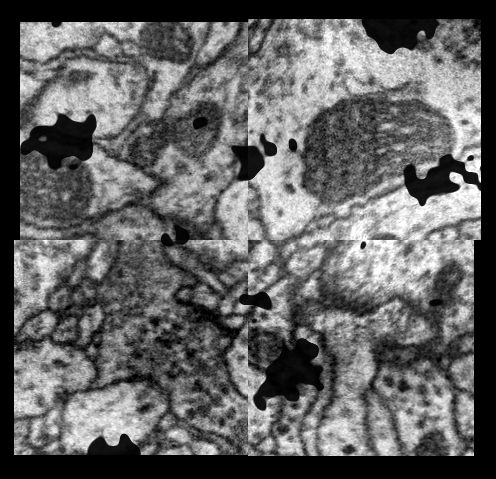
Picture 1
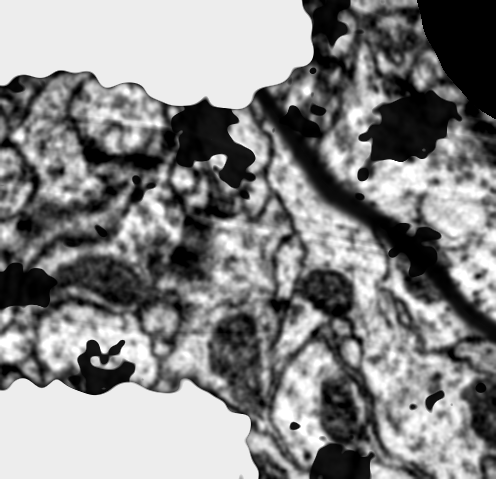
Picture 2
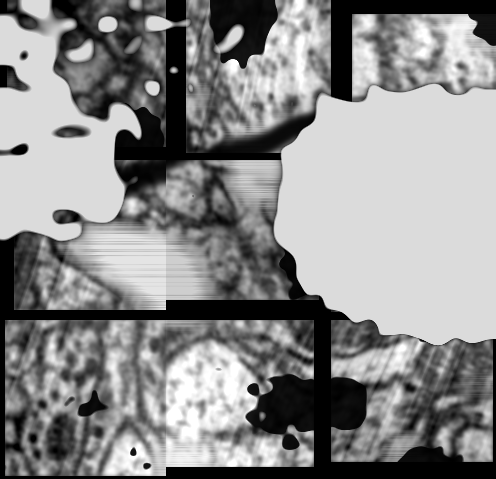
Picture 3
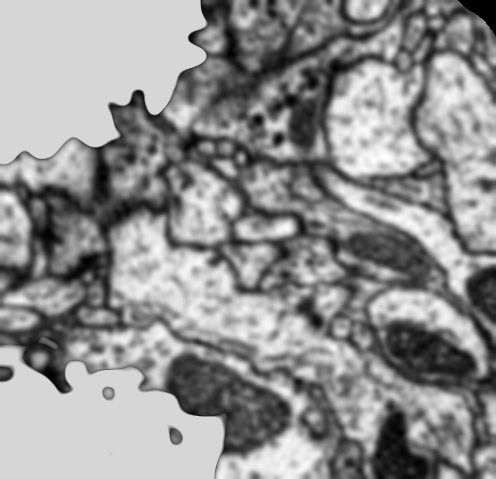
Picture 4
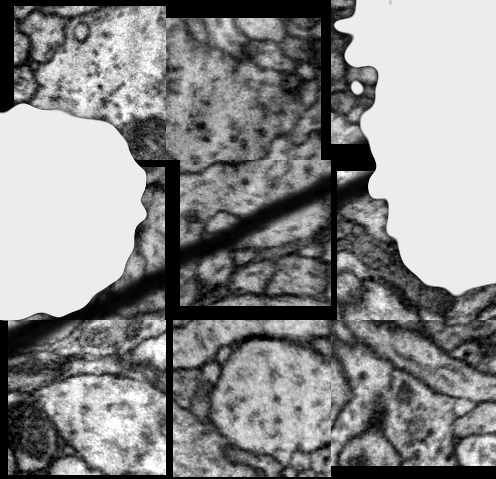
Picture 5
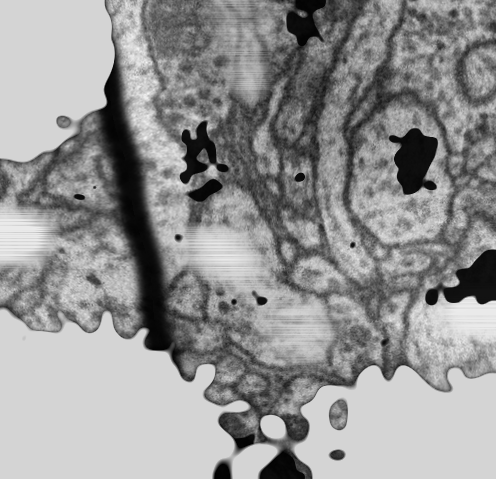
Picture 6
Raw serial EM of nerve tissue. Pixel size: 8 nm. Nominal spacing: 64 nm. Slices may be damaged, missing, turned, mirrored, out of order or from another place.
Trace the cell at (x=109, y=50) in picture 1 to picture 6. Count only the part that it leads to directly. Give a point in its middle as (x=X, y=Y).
(x=251, y=384)

